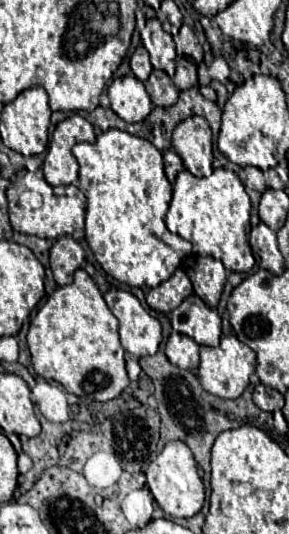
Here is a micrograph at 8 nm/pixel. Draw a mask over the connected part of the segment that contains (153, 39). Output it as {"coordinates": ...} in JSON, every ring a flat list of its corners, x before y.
{"coordinates":[[148,19,140,35,141,42,148,47,154,69,162,69,172,77,176,70,176,48,172,35,160,27,158,19]]}

